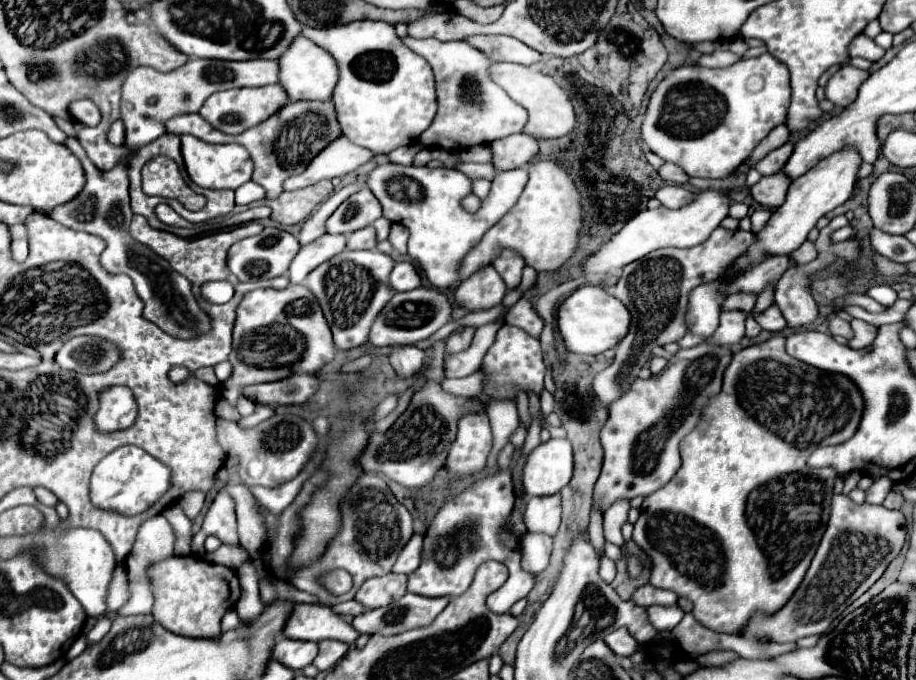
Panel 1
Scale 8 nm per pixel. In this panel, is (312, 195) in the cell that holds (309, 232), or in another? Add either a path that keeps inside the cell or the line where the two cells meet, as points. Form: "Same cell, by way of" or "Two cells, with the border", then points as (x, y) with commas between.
Two cells, with the border (298, 227), (300, 223), (303, 223), (310, 217), (334, 193), (335, 188)

